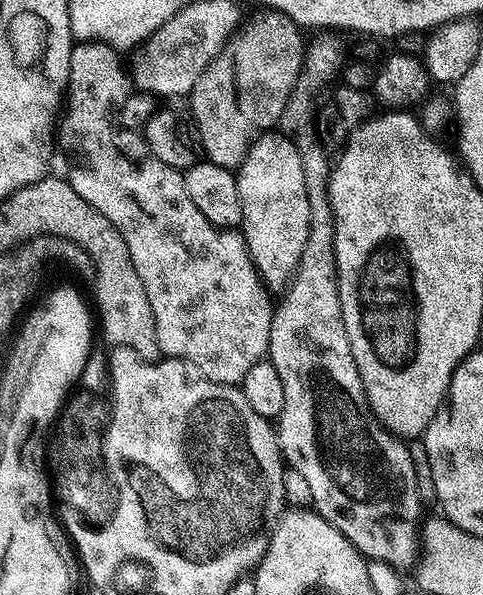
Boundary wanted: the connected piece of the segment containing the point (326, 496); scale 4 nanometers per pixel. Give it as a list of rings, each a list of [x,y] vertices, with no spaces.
[[[300,136],[300,143],[296,145],[302,158],[302,166],[306,174],[306,190],[310,198],[310,210],[312,211],[312,229],[306,238],[306,250],[302,250],[300,264],[296,268],[296,274],[292,283],[288,286],[283,295],[284,301],[275,305],[272,314],[272,325],[270,326],[270,342],[268,343],[267,359],[272,361],[274,370],[282,378],[282,390],[286,393],[286,406],[282,406],[282,414],[278,418],[278,443],[287,467],[298,470],[302,478],[310,486],[311,507],[319,512],[320,517],[330,522],[344,537],[350,541],[360,555],[369,561],[388,563],[392,568],[405,570],[404,568],[415,569],[418,564],[418,557],[422,552],[422,517],[425,515],[424,508],[420,505],[420,484],[416,481],[416,464],[408,453],[408,448],[403,439],[393,436],[380,419],[372,413],[370,402],[366,398],[366,390],[362,378],[358,374],[358,366],[354,362],[354,354],[350,350],[350,338],[346,334],[346,326],[342,322],[342,306],[340,295],[336,285],[336,255],[334,254],[334,232],[332,230],[332,207],[328,202],[328,174],[330,171],[330,160],[327,160],[325,149],[322,147],[317,136]]]

